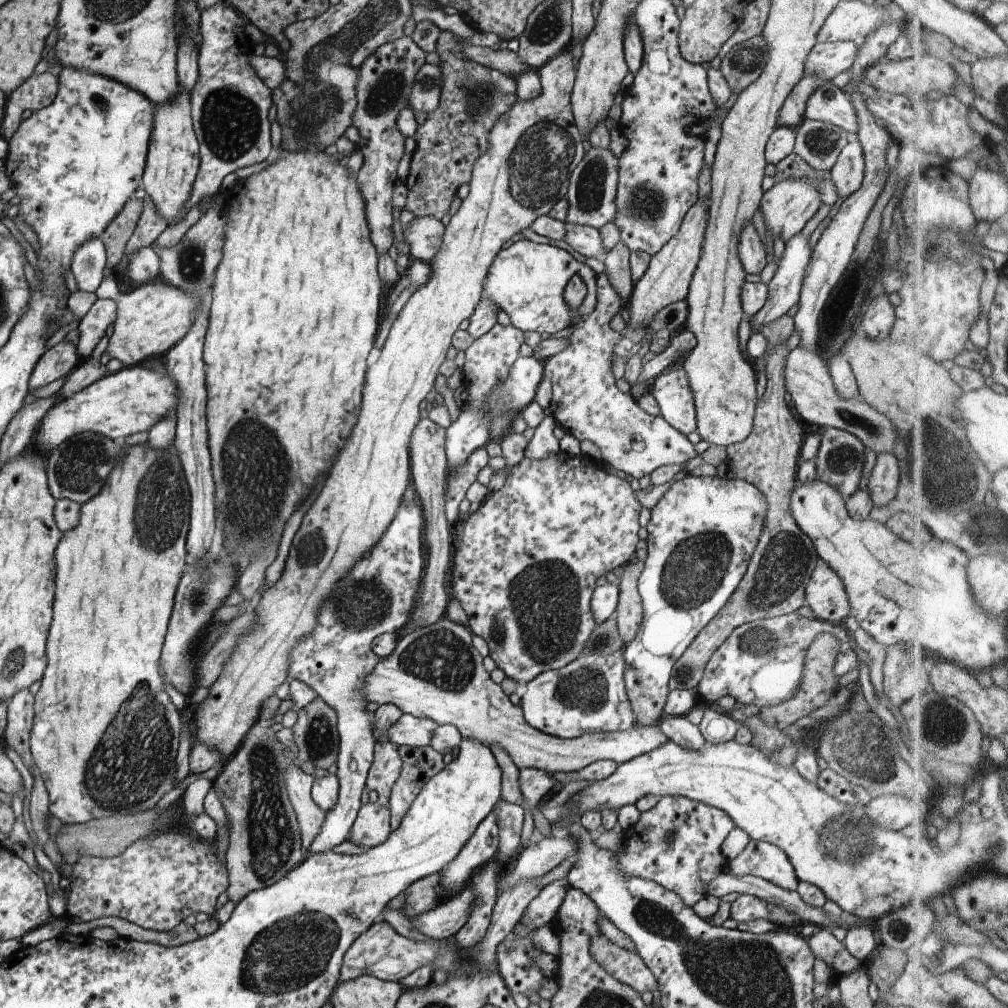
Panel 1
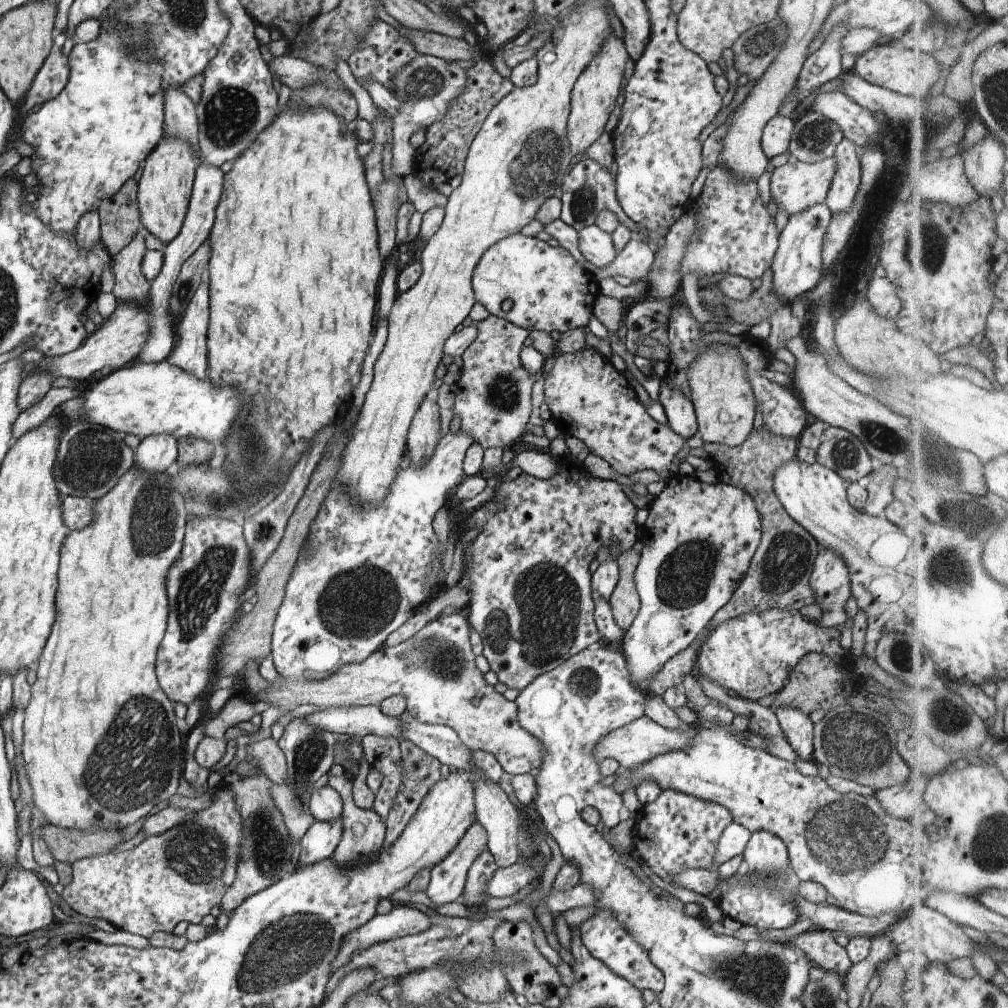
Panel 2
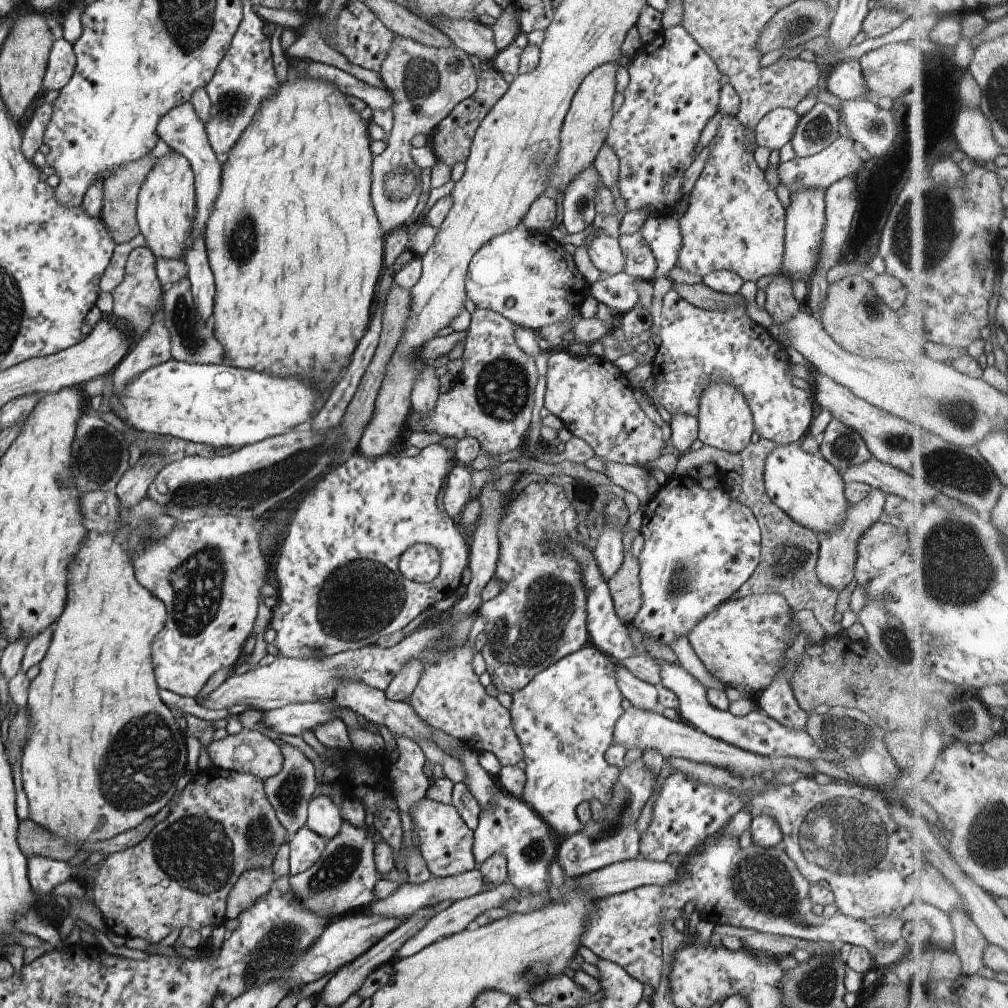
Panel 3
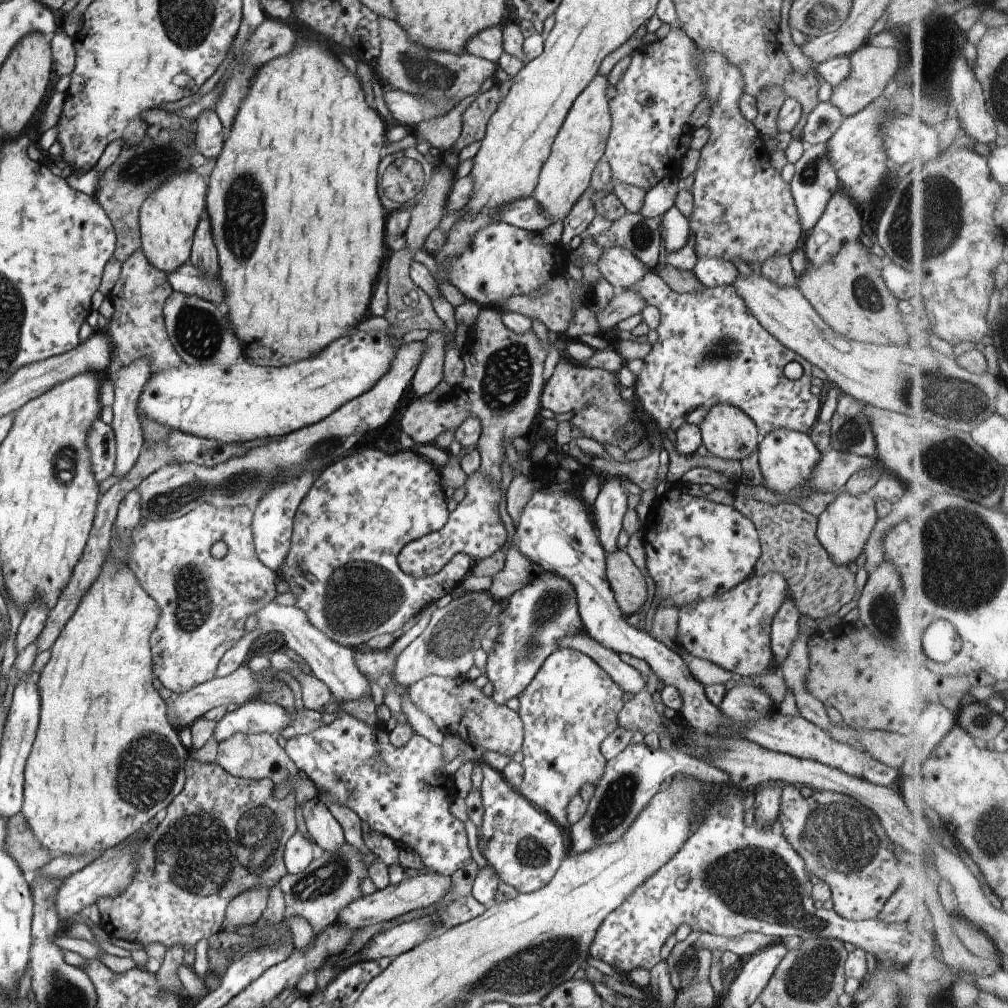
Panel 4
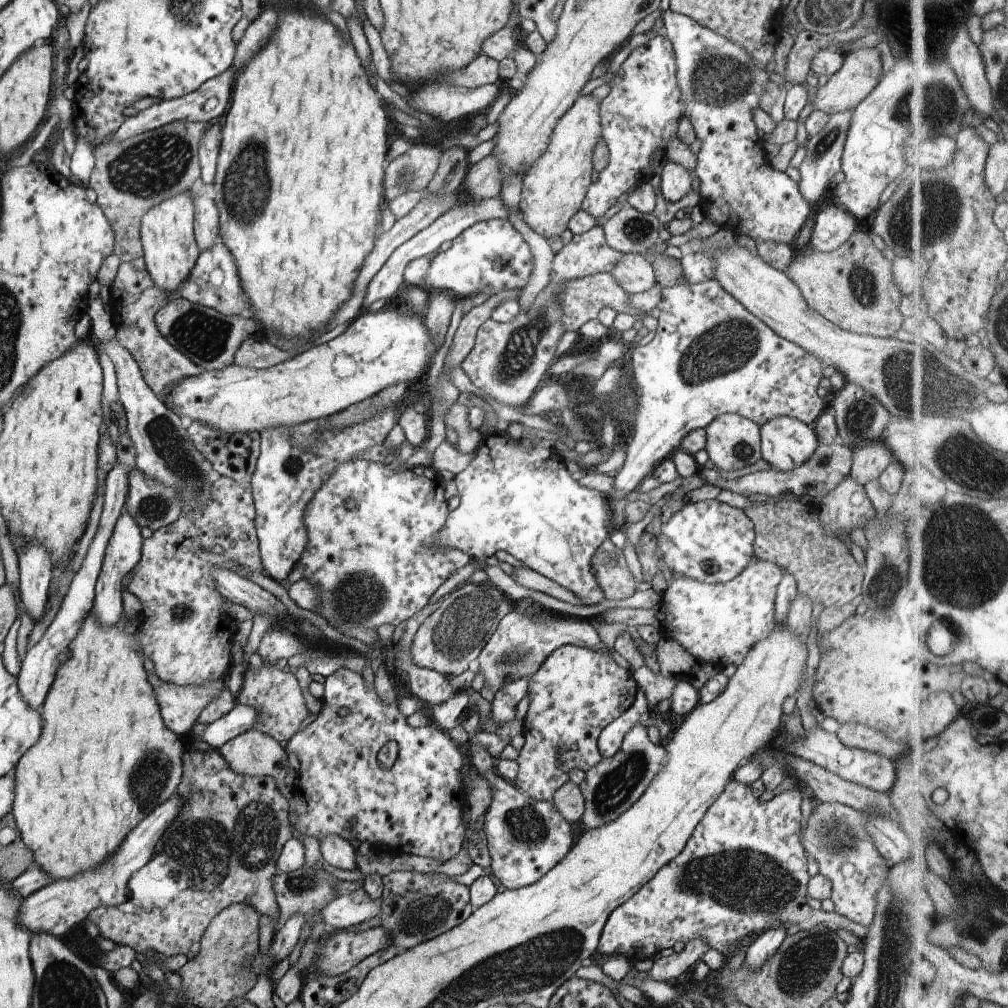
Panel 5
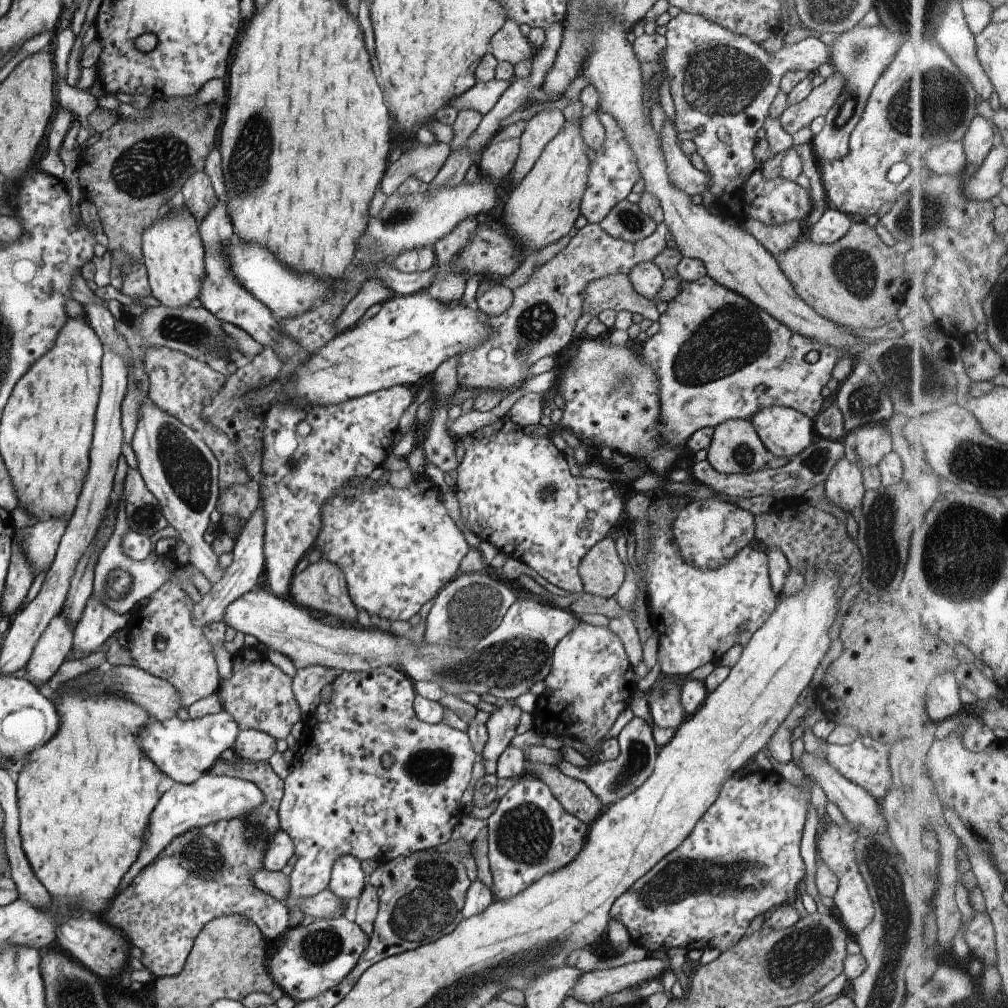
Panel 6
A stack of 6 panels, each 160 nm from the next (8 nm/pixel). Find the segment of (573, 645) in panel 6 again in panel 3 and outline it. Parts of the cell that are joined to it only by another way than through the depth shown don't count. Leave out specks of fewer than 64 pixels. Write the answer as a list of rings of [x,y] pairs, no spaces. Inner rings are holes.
[[[594,645],[582,647],[579,651],[565,656],[537,674],[522,690],[513,692],[511,712],[514,732],[519,738],[526,762],[526,784],[523,797],[549,826],[554,835],[571,837],[579,833],[585,824],[578,818],[577,808],[581,802],[597,798],[602,804],[610,804],[620,771],[605,759],[605,752],[613,745],[615,724],[626,712],[617,681],[619,664]]]

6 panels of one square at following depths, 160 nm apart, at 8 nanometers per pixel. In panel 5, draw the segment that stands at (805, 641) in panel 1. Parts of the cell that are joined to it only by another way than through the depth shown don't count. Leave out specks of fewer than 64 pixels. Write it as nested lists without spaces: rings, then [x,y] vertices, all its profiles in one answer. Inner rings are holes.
[[[752,556],[744,572],[724,584],[706,584],[706,582],[698,582],[688,576],[676,576],[676,574],[672,577],[673,582],[666,588],[660,602],[664,604],[666,613],[661,629],[662,634],[665,638],[678,642],[694,658],[718,668],[719,671],[730,664],[740,666],[752,646],[764,640],[766,636],[770,636],[770,632],[776,626],[774,623],[775,599],[778,584],[782,579],[782,569],[774,562]]]

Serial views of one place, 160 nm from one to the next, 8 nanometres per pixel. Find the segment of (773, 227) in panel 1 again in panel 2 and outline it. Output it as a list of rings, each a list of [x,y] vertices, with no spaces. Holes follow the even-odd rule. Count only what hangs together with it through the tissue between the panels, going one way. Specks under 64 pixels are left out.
[[[835,156],[823,161],[806,164],[796,159],[775,168],[771,176],[771,200],[777,208],[784,210],[788,216],[804,212],[807,208],[825,202],[834,173],[836,172]]]

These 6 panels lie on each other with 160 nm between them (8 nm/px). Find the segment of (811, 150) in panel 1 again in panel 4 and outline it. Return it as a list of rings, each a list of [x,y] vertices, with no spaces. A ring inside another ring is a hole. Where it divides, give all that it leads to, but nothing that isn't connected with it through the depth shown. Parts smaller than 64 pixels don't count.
[[[820,101],[808,114],[800,140],[805,146],[825,143],[844,119],[840,109],[830,101]]]

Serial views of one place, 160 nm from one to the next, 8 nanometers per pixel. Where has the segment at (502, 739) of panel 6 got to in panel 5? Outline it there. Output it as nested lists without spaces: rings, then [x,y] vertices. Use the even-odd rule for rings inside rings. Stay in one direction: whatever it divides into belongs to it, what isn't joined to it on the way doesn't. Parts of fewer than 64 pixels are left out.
[[[518,678],[512,682],[504,682],[504,686],[495,693],[491,718],[496,724],[506,724],[514,720],[518,704],[528,694],[529,679]]]

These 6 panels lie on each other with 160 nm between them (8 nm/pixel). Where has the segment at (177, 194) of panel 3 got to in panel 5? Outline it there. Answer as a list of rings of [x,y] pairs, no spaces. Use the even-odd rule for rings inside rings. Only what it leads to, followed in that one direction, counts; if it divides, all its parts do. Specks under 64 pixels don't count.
[[[190,191],[178,194],[174,198],[164,200],[162,204],[150,208],[141,220],[141,244],[147,272],[152,282],[175,295],[180,284],[190,276],[194,264],[197,264],[200,250],[195,240],[194,230],[194,198]]]

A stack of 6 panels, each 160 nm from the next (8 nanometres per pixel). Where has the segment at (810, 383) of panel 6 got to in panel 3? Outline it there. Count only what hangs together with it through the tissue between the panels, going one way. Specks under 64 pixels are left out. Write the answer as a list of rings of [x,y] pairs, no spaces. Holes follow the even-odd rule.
[[[624,272],[618,273],[609,276],[606,280],[599,280],[590,284],[590,294],[592,297],[596,298],[597,302],[603,302],[606,306],[608,306],[608,308],[611,308],[615,313],[621,315],[639,304],[639,296],[636,288],[634,287],[635,280],[636,279]],[[673,288],[664,296],[662,302],[662,343],[657,348],[655,359],[651,364],[652,376],[655,380],[654,396],[650,397],[652,404],[659,402],[664,408],[675,415],[697,416],[699,398],[705,386],[714,379],[724,379],[739,388],[746,397],[753,414],[755,431],[762,439],[774,441],[777,445],[785,445],[800,440],[800,436],[808,434],[814,416],[814,404],[811,391],[797,388],[792,384],[790,360],[786,347],[772,338],[762,325],[748,318],[746,307],[739,301],[727,311],[711,311],[695,307],[684,300]],[[604,522],[603,532],[598,543],[596,543],[597,546],[593,552],[593,557],[606,582],[621,569],[625,540],[626,538],[622,533]]]

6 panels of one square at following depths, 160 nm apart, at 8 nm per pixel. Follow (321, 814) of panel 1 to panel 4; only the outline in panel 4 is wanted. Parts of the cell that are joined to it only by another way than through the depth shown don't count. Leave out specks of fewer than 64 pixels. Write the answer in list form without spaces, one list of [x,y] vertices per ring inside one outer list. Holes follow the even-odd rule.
[[[238,733],[221,740],[218,743],[215,761],[235,777],[270,779],[275,785],[285,783],[299,772],[294,761],[286,754],[285,748],[281,748],[277,739],[270,733],[257,735]]]

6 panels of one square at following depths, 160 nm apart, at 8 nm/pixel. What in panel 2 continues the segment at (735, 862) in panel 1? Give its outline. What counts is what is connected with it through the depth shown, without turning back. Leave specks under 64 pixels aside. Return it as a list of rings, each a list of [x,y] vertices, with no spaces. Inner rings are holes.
[[[769,830],[751,833],[743,860],[748,864],[750,873],[788,872],[790,869],[785,842]]]

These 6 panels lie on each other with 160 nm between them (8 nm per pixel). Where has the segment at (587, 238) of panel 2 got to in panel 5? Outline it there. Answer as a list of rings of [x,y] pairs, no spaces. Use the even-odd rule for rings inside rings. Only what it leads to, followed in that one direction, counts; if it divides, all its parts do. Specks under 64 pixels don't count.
[[[626,253],[626,256],[612,268],[611,274],[630,295],[646,292],[657,284],[653,264],[635,253]]]

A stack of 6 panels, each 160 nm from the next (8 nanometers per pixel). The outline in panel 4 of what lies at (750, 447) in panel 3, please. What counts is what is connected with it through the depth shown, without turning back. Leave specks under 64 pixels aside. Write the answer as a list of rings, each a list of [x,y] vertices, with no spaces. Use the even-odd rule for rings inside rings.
[[[735,496],[733,507],[747,516],[757,528],[761,555],[754,567],[754,576],[770,573],[782,576],[788,583],[789,597],[795,602],[800,614],[817,621],[836,616],[844,604],[854,598],[855,576],[848,567],[832,562],[829,554],[817,539],[817,518],[800,509],[799,505],[788,507],[785,503],[771,505],[754,497]]]

